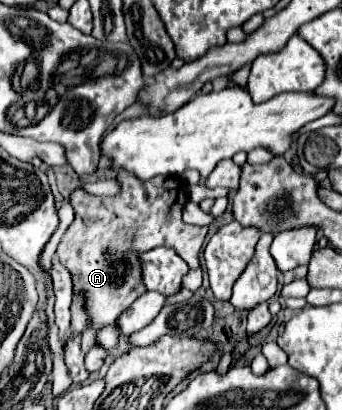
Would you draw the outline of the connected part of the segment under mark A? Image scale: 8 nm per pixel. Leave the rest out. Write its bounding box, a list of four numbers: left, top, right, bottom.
[57,172,207,386]

